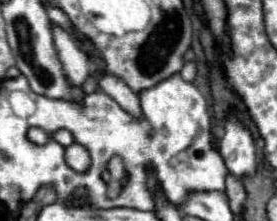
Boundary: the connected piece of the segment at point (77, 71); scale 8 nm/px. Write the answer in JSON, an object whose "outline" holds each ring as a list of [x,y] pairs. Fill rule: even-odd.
{"outline":[[[51,24],[51,32],[65,76],[69,78],[71,84],[81,86],[91,74],[89,54],[81,52],[81,48],[77,48],[77,40],[73,40],[73,36],[69,36],[69,32],[65,32],[63,28],[57,28],[57,24]]]}

